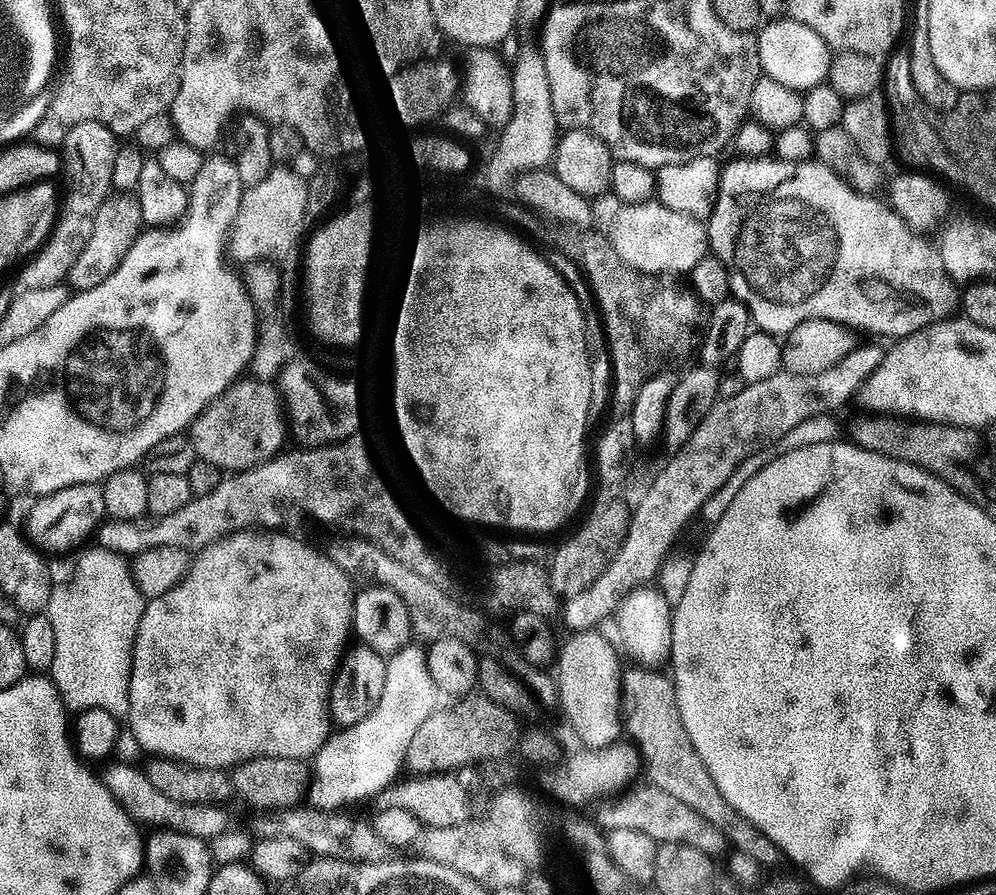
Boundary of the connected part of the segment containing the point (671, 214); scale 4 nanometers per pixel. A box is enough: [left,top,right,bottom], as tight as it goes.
[610,199,709,278]

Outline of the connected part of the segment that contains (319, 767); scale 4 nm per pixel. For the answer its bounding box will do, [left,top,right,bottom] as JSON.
[306,642,438,812]

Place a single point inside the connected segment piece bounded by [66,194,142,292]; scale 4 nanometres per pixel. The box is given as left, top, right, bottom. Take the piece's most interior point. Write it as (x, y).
(116, 223)

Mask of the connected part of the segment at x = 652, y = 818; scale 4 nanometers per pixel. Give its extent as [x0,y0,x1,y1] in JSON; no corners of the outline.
[599,786,730,858]

